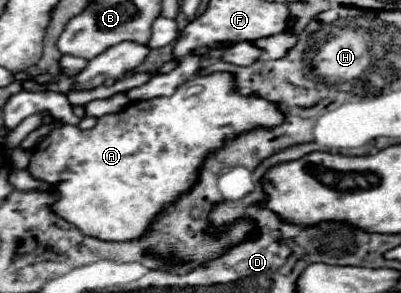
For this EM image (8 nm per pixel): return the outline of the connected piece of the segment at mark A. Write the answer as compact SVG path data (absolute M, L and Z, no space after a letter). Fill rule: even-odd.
M231 73L195 75L169 97L133 101L119 113L99 117L93 129L83 131L73 125L53 127L53 131L33 149L27 171L53 185L57 197L53 211L79 227L81 233L99 237L101 241L135 241L151 231L153 221L169 205L193 189L209 153L219 151L225 141L249 133L251 129L273 129L283 121L285 115L277 103L259 95L243 95ZM191 87L197 87L199 93L187 95Z

